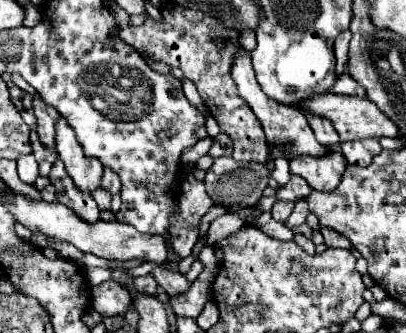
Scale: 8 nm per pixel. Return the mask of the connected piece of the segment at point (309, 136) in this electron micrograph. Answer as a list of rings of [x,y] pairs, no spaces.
[[[240,49],[238,55],[236,55],[236,61],[234,61],[234,67],[232,67],[232,77],[238,85],[238,93],[240,97],[252,107],[252,111],[256,113],[256,117],[260,119],[262,127],[264,127],[264,133],[266,133],[266,143],[270,147],[270,153],[272,157],[284,157],[284,159],[294,159],[296,155],[314,155],[314,157],[322,157],[330,151],[328,145],[320,145],[304,117],[304,113],[294,107],[294,105],[284,105],[284,103],[276,103],[274,99],[270,99],[258,85],[256,81],[256,75],[254,75],[254,69],[252,69],[252,61],[250,61],[250,55]]]

